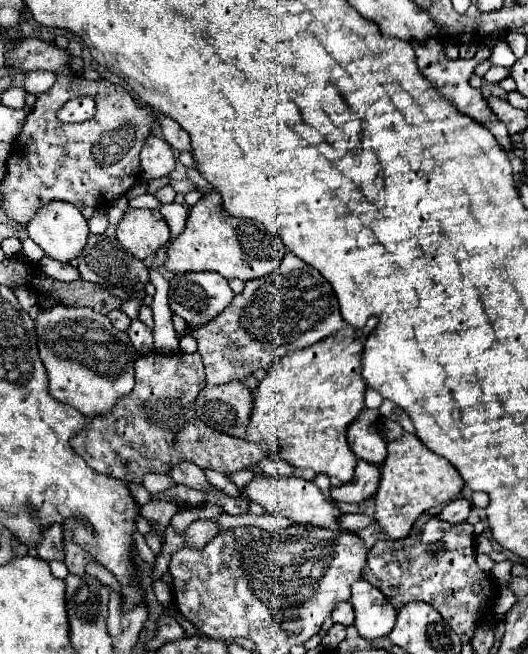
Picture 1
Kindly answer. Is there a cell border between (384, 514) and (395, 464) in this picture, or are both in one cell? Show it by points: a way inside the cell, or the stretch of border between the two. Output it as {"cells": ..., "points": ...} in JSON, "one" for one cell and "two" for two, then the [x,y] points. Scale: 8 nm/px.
{"cells":"one","points":[[381,512],[387,470]]}

